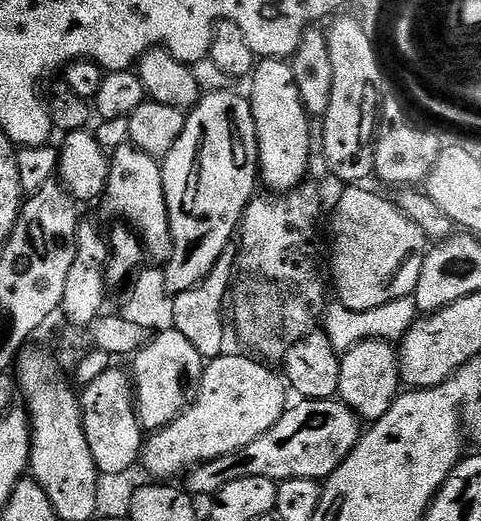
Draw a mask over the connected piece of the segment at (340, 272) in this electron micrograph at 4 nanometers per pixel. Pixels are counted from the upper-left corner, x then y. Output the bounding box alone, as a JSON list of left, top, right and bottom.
[330,186,428,310]

